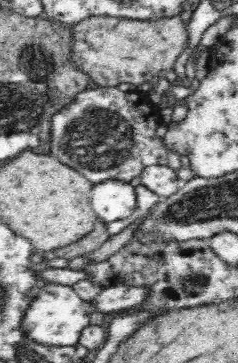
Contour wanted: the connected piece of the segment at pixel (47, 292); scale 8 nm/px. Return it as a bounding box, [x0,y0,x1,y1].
[22,283,93,347]

